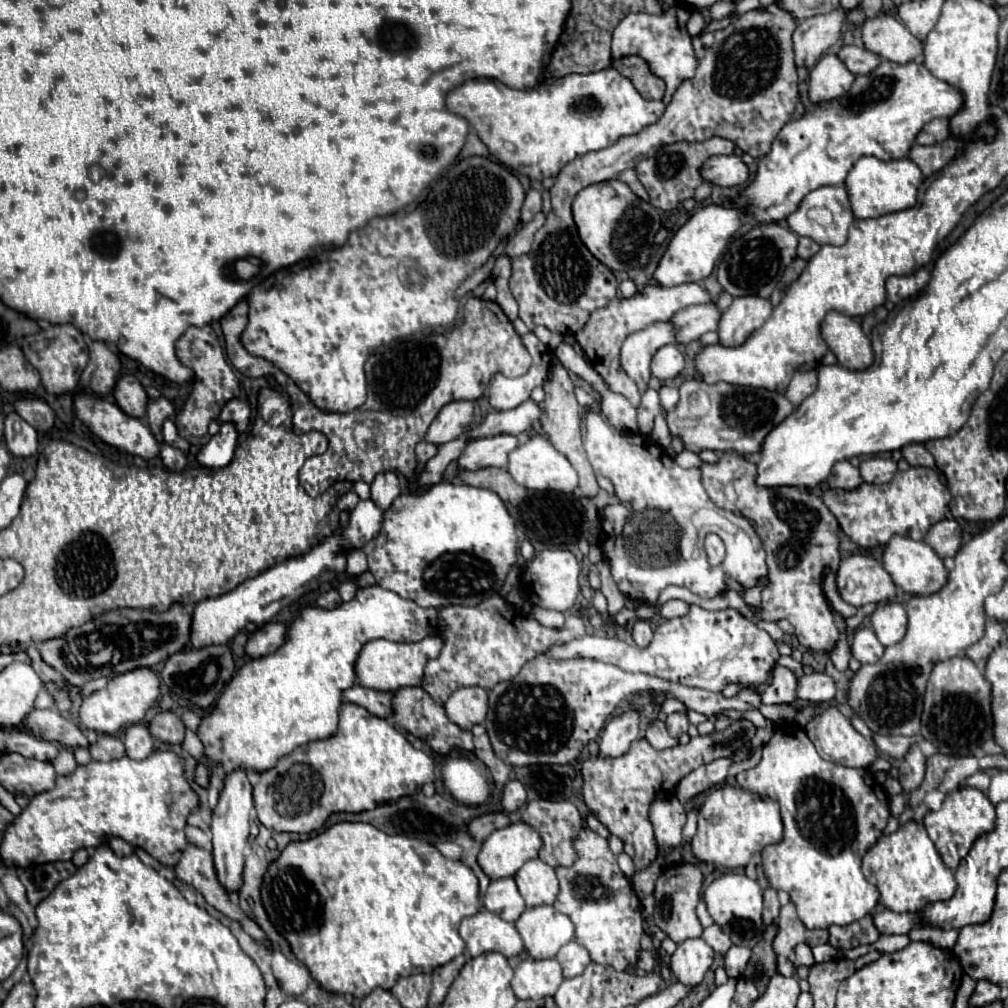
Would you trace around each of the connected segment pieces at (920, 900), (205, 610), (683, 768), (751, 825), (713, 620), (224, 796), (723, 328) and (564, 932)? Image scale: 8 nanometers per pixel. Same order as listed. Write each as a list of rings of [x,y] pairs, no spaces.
[[[909,821],[891,835],[881,835],[863,857],[863,875],[879,889],[879,901],[895,913],[919,913],[929,903],[951,899],[957,883],[953,871],[941,861],[923,825]]]
[[[373,499],[359,501],[357,507],[349,513],[347,527],[339,527],[311,551],[295,559],[287,559],[279,565],[273,565],[257,577],[243,581],[231,593],[225,593],[215,599],[203,599],[201,603],[197,603],[195,625],[191,625],[191,645],[225,645],[247,625],[247,621],[255,625],[269,623],[271,617],[279,613],[285,605],[301,599],[309,591],[315,591],[321,583],[335,579],[339,573],[345,571],[349,551],[361,549],[367,541],[379,535],[383,515],[385,511]]]
[[[735,721],[731,729],[723,733],[699,735],[693,737],[687,745],[675,745],[669,749],[653,749],[645,739],[637,739],[631,743],[631,749],[623,757],[603,757],[597,755],[583,763],[583,799],[589,811],[607,827],[607,831],[621,841],[627,841],[635,847],[633,862],[637,869],[647,869],[657,859],[657,845],[653,839],[651,823],[647,821],[647,805],[659,795],[671,795],[675,785],[699,765],[729,757],[733,751],[751,741],[755,735],[755,725],[751,721]]]
[[[723,785],[719,789],[713,789],[699,809],[697,833],[691,839],[691,851],[699,861],[737,869],[745,867],[753,853],[761,851],[765,845],[779,843],[781,839],[783,823],[779,805],[775,801],[747,793],[741,787]]]
[[[691,605],[689,613],[683,617],[661,621],[661,625],[655,629],[655,639],[645,649],[631,647],[617,637],[583,635],[567,643],[551,645],[543,651],[543,655],[549,655],[551,659],[589,657],[617,665],[623,671],[641,671],[707,691],[723,691],[723,687],[729,683],[743,683],[747,687],[761,685],[767,681],[773,665],[779,659],[777,645],[769,633],[757,629],[735,609],[705,611],[697,605]]]
[[[235,771],[225,777],[225,787],[219,795],[219,803],[213,811],[211,833],[213,833],[213,863],[219,883],[227,893],[239,891],[243,885],[243,851],[249,837],[249,811],[253,809],[251,783],[243,771]]]
[[[735,297],[719,319],[719,345],[737,347],[771,317],[771,303],[761,297]]]
[[[553,905],[525,909],[525,913],[515,921],[515,927],[525,943],[525,951],[533,959],[555,957],[575,935],[571,919],[559,913]]]

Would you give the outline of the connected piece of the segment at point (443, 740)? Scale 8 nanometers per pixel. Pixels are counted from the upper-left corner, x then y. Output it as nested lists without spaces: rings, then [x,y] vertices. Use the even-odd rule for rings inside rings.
[[[403,687],[403,689],[393,691],[393,719],[405,733],[411,733],[411,735],[427,741],[427,745],[439,755],[449,755],[453,751],[473,751],[471,731],[455,725],[445,715],[443,705],[437,703],[435,699],[431,699],[431,695],[421,687]]]

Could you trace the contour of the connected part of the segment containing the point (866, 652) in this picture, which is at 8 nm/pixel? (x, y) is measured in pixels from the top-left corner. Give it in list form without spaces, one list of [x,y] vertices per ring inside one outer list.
[[[859,629],[855,635],[853,635],[853,641],[851,641],[851,653],[853,657],[865,665],[865,663],[877,663],[879,657],[883,655],[883,645],[879,643],[877,635],[873,633],[873,629]]]

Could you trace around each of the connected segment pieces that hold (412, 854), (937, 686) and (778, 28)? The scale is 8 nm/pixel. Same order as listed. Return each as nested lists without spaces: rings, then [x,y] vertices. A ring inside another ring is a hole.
[[[339,821],[311,839],[287,843],[287,847],[281,851],[281,855],[275,861],[271,861],[271,865],[267,867],[267,873],[261,883],[261,903],[267,911],[273,927],[277,929],[277,933],[287,939],[295,957],[307,965],[307,969],[311,971],[311,977],[325,991],[341,993],[341,995],[349,993],[353,997],[363,999],[377,987],[391,989],[395,985],[397,977],[407,977],[413,973],[431,973],[435,967],[445,965],[447,961],[461,955],[465,951],[465,943],[459,937],[457,929],[459,929],[459,921],[463,917],[475,915],[479,911],[479,883],[477,883],[477,877],[471,873],[471,869],[467,869],[467,865],[463,865],[461,861],[451,861],[451,859],[443,857],[431,843],[403,837],[403,835],[387,835],[369,823]]]
[[[967,657],[939,661],[927,681],[925,707],[921,717],[921,737],[931,741],[941,753],[951,757],[975,755],[979,745],[993,737],[991,683]]]
[[[773,1],[771,7],[747,11],[727,29],[703,33],[701,37],[695,37],[693,47],[699,59],[697,73],[695,77],[685,79],[677,87],[663,117],[655,125],[649,125],[635,135],[621,137],[617,143],[613,143],[607,149],[585,153],[569,161],[561,169],[561,173],[555,177],[553,187],[549,189],[551,213],[547,215],[545,225],[535,233],[531,251],[511,259],[509,289],[515,301],[519,303],[519,317],[525,321],[529,329],[535,329],[537,325],[545,325],[547,329],[557,331],[561,335],[575,335],[589,321],[593,311],[607,307],[617,297],[617,279],[613,271],[589,253],[573,223],[571,201],[581,189],[585,189],[591,183],[615,179],[621,171],[635,167],[641,159],[653,157],[663,145],[669,145],[671,141],[705,141],[711,137],[723,137],[733,141],[737,147],[741,147],[745,153],[749,153],[755,159],[765,157],[771,151],[773,139],[777,137],[779,129],[791,119],[797,103],[797,69],[793,61],[793,41],[791,41],[795,27],[797,27],[795,17],[789,11],[781,9],[777,1]]]

